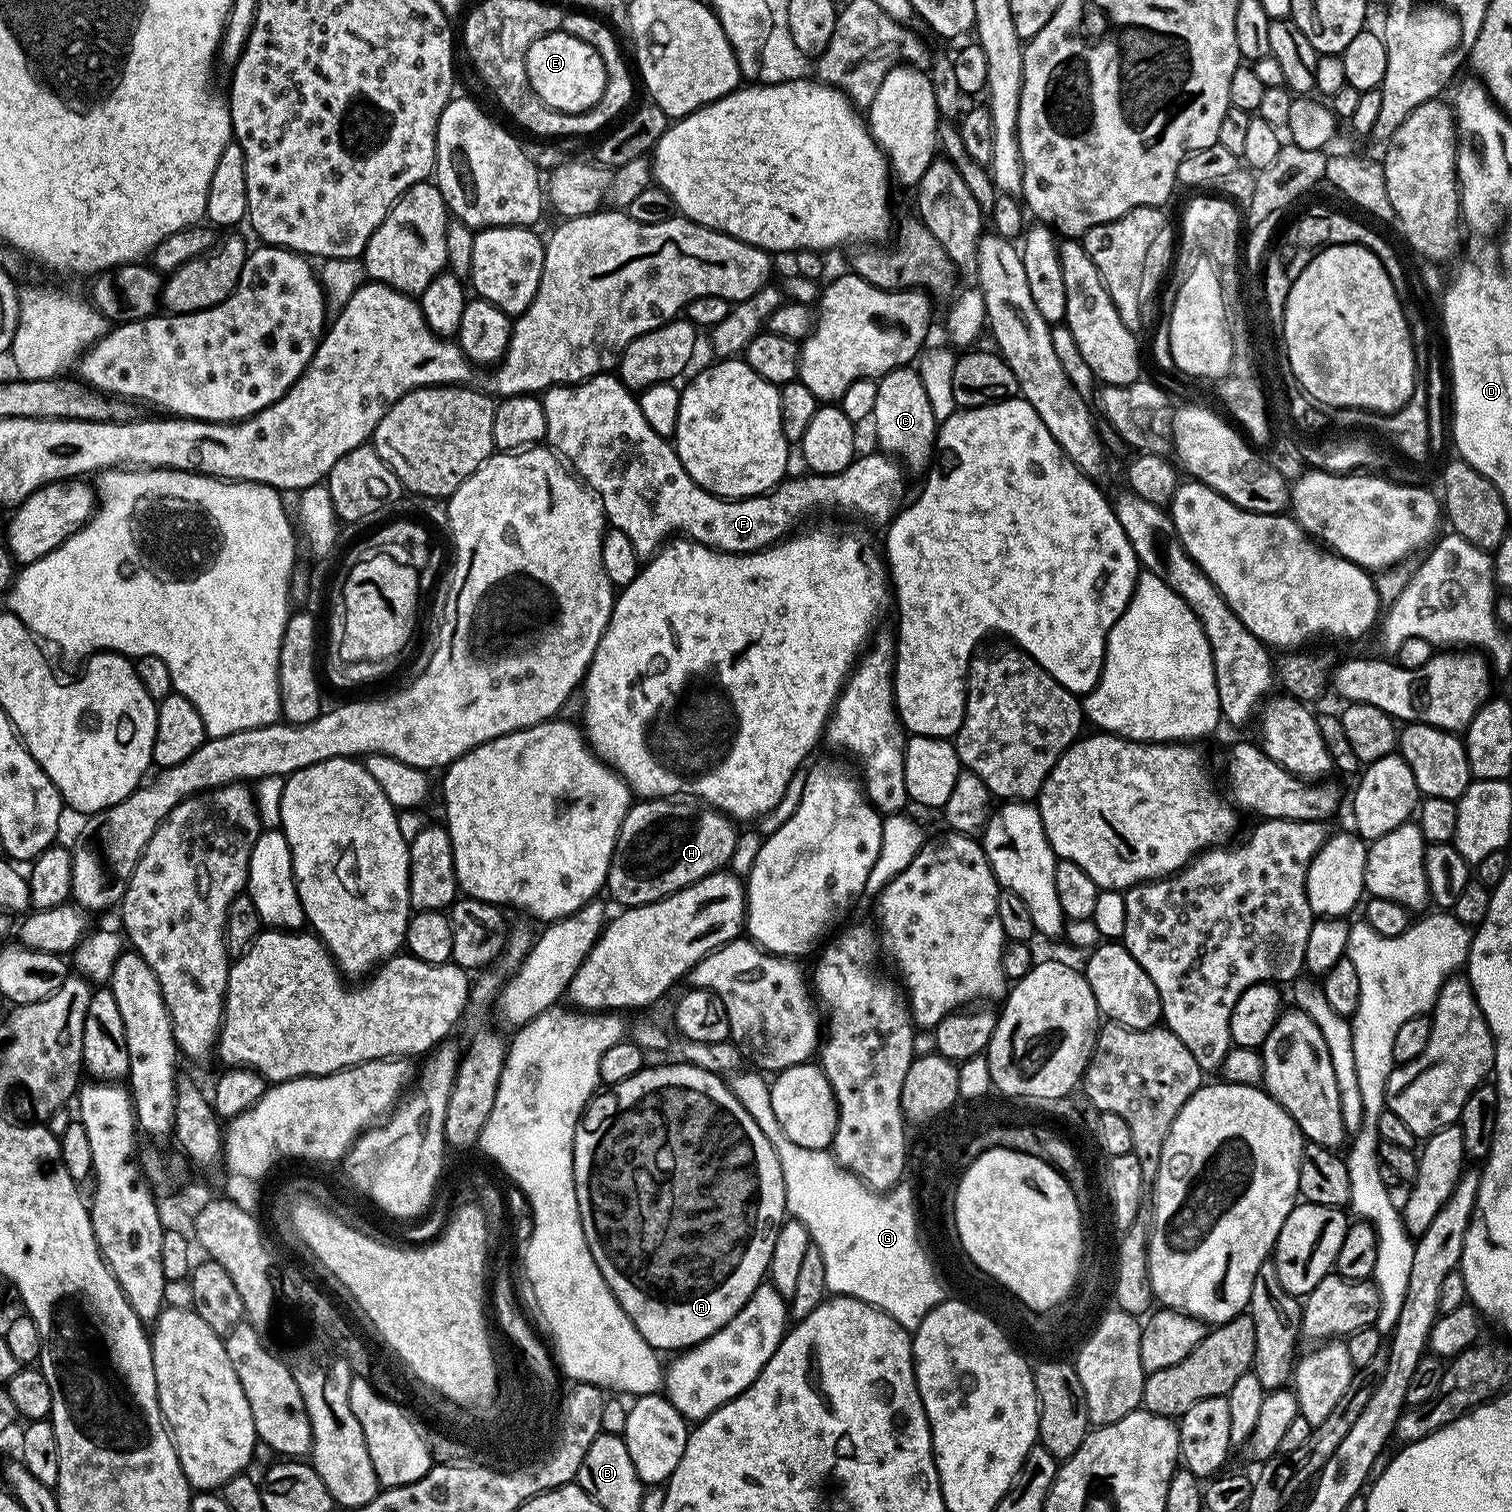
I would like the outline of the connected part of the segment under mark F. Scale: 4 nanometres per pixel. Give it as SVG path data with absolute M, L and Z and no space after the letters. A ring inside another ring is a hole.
M616 374L592 376L578 384L558 384L543 393L542 403L546 414L547 443L595 492L596 499L604 507L607 523L622 530L622 534L630 538L630 546L634 546L636 557L641 562L651 560L669 538L679 536L696 540L719 552L758 552L785 539L797 527L795 524L811 512L845 512L848 516L857 516L860 520L869 520L872 524L884 526L905 503L905 469L893 457L879 450L873 450L868 457L864 457L864 454L857 455L852 464L838 474L803 474L797 480L785 478L771 492L763 492L760 496L715 496L698 486L698 482L694 482L690 474L686 474L675 447L665 437L654 432L639 408L637 397Z

